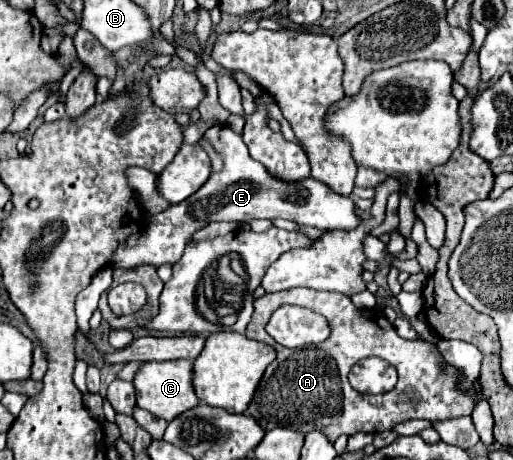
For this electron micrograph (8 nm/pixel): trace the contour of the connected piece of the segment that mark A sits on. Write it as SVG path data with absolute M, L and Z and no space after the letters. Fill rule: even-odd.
M293 288L281 294L265 294L257 298L253 306L255 312L245 330L245 336L267 342L277 352L277 358L267 366L255 390L255 396L245 410L245 414L253 416L265 432L277 426L297 430L303 436L319 430L327 436L329 442L335 442L341 434L377 434L383 430L391 430L395 424L405 420L426 419L434 422L469 416L473 412L473 396L459 388L459 380L463 378L463 374L455 366L447 364L433 344L399 338L393 324L377 308L359 310L345 294L317 292L309 288ZM281 304L309 306L313 312L325 316L331 328L329 338L303 350L289 350L273 342L273 338L265 330L265 324ZM367 356L377 356L395 367L398 375L395 390L379 396L369 396L351 388L349 370Z

